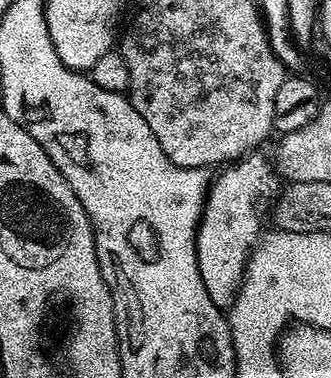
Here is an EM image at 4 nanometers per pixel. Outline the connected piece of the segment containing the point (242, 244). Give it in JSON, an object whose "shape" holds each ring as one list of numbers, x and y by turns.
{"shape":[[254,151,240,158,236,163,222,168,218,173,221,174,218,177,216,174,215,180,209,186,205,209,201,212,201,222,197,225,197,262,199,275,203,279,203,287,207,287,207,295,211,295,211,299,217,306,225,311,237,297,237,288,245,278,245,264,249,262,249,254,263,233,261,217,253,210,253,204,260,199,261,193,267,192,268,189,278,188,279,177,270,158,268,161,261,151]]}

